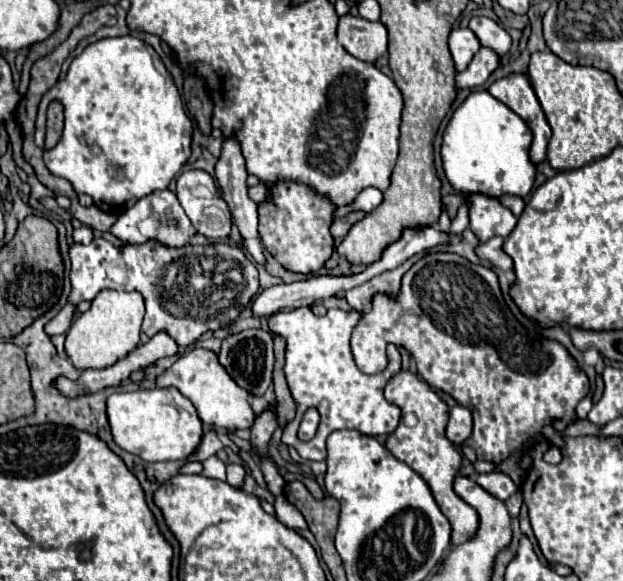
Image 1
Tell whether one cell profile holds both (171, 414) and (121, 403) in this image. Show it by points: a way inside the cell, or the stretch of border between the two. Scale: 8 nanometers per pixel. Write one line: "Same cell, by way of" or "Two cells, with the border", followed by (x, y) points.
Same cell, by way of (171, 411)

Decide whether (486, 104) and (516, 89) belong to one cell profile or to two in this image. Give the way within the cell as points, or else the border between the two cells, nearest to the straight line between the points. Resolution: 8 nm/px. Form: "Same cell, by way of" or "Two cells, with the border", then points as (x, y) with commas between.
Two cells, with the border (488, 90), (493, 98), (503, 102), (507, 108), (513, 110), (531, 129), (533, 141), (530, 157), (539, 166)

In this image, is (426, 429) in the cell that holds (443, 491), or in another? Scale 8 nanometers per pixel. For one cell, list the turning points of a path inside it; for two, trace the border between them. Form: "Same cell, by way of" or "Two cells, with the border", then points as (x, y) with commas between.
Same cell, by way of (444, 457)

